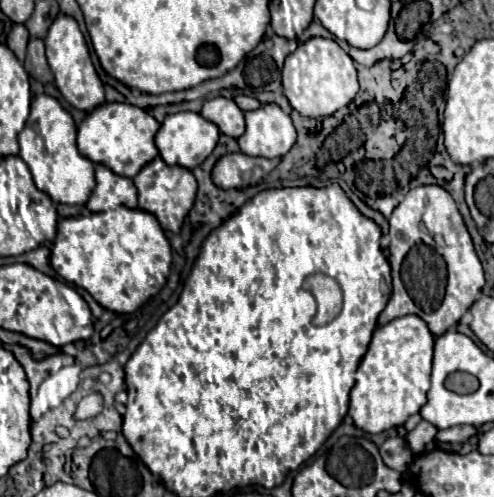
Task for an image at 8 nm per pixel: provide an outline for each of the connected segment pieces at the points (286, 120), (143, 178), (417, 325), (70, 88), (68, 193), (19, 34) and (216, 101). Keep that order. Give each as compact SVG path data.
M262 105L246 113L246 133L238 139L240 151L252 157L284 157L296 143L292 119L278 105Z
M156 157L148 165L144 165L144 169L132 181L138 189L138 207L142 211L152 213L160 221L162 229L180 233L182 223L194 205L194 197L196 197L196 189L198 189L194 175L184 167L170 167L160 157Z
M416 315L392 319L374 331L370 347L356 369L356 383L350 391L348 415L358 429L372 435L382 433L404 425L410 415L420 411L430 389L432 347L434 335Z
M58 15L58 19L52 23L48 35L46 35L46 51L48 51L48 65L54 75L54 83L62 97L76 109L90 113L96 109L96 105L104 103L104 85L98 79L98 73L94 71L94 65L90 61L90 53L84 41L84 35L78 29L78 23L68 15Z
M38 95L32 99L30 117L20 133L20 157L28 165L36 187L54 203L62 205L84 205L96 185L94 163L80 155L76 147L76 125L64 107L48 95Z
M14 25L12 31L10 31L10 35L8 35L6 45L16 53L16 57L18 57L20 61L24 61L28 39L30 39L30 35L28 35L28 31L26 31L24 25Z
M226 97L208 99L200 111L200 115L214 125L218 125L220 133L238 139L244 133L244 111Z

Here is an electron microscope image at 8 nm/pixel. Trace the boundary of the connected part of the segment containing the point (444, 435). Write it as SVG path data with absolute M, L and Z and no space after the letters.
M456 425L452 429L440 429L436 433L436 441L440 443L462 443L476 435L476 427L472 425Z

